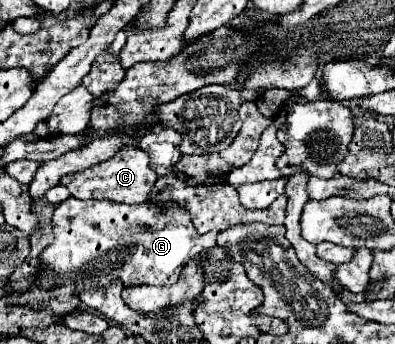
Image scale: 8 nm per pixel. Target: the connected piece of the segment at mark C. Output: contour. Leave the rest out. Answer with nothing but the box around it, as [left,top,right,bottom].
[62,146,158,204]

